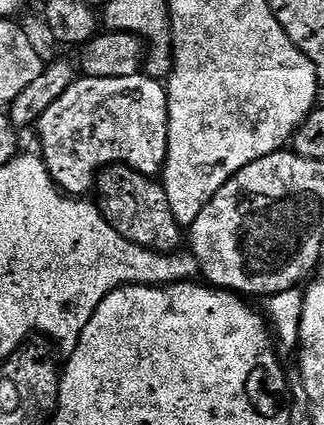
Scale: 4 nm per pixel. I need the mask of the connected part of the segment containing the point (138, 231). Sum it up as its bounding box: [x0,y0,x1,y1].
[95,166,182,254]

